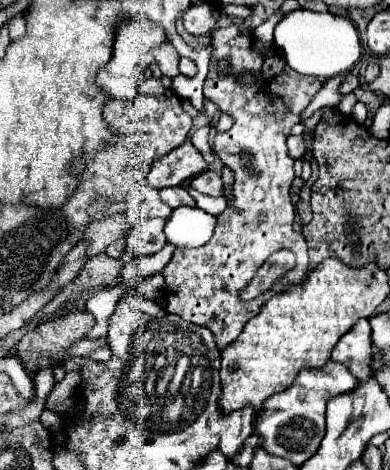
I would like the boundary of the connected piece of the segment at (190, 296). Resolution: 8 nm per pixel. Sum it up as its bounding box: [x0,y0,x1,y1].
[162,25,322,349]

